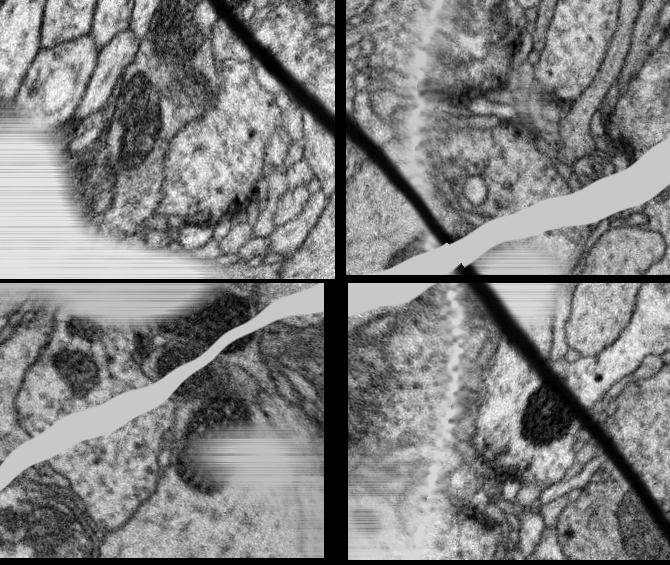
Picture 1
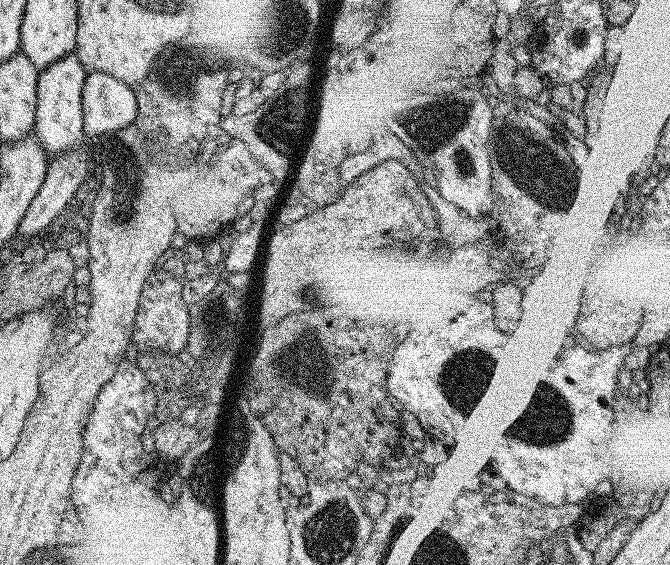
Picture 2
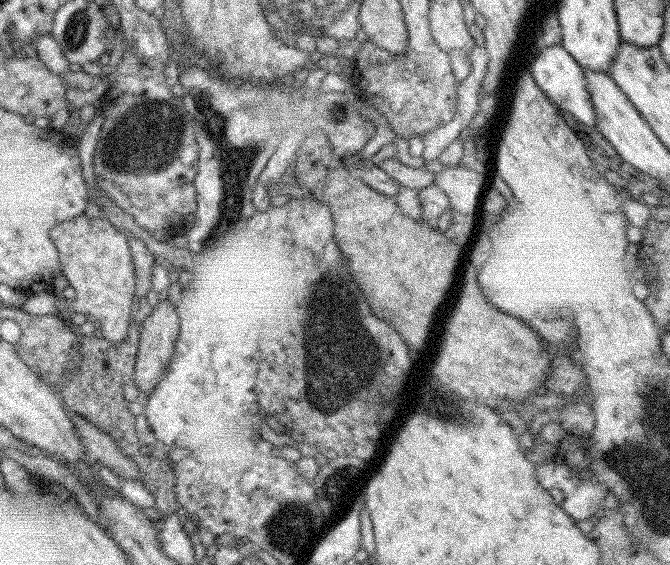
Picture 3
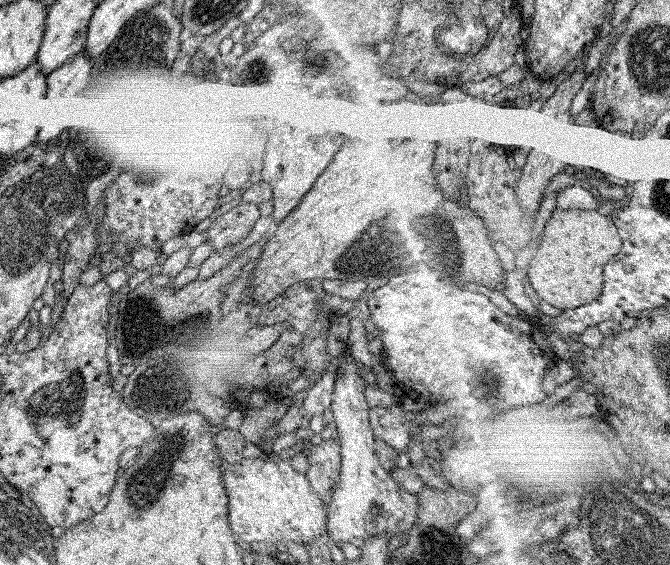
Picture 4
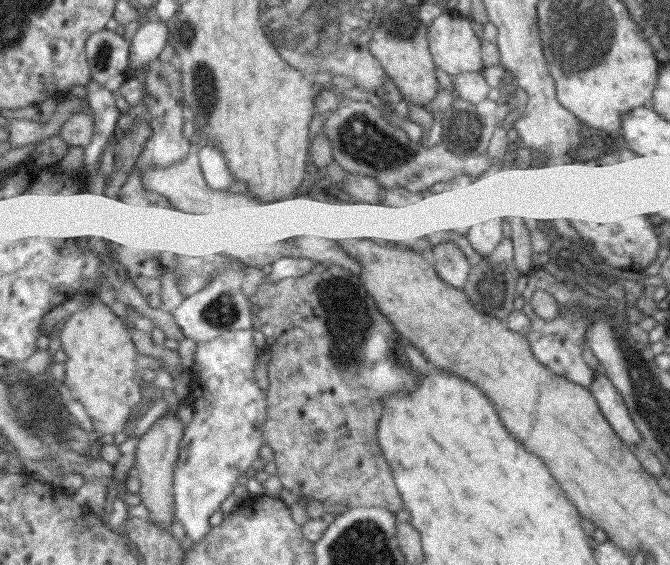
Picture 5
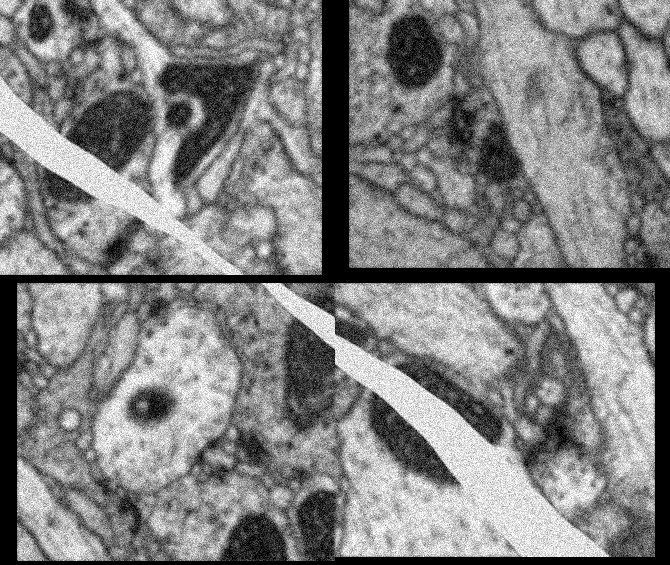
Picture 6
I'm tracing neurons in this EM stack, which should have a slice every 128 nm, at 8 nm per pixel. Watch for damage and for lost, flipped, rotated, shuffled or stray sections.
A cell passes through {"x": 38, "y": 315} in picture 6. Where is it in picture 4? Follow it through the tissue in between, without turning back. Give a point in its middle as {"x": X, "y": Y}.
{"x": 567, "y": 272}

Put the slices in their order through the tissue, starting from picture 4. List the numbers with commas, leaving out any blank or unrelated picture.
4, 1, 2, 6, 3, 5

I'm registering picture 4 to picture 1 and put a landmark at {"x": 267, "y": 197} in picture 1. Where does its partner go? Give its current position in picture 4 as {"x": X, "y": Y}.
{"x": 218, "y": 217}

